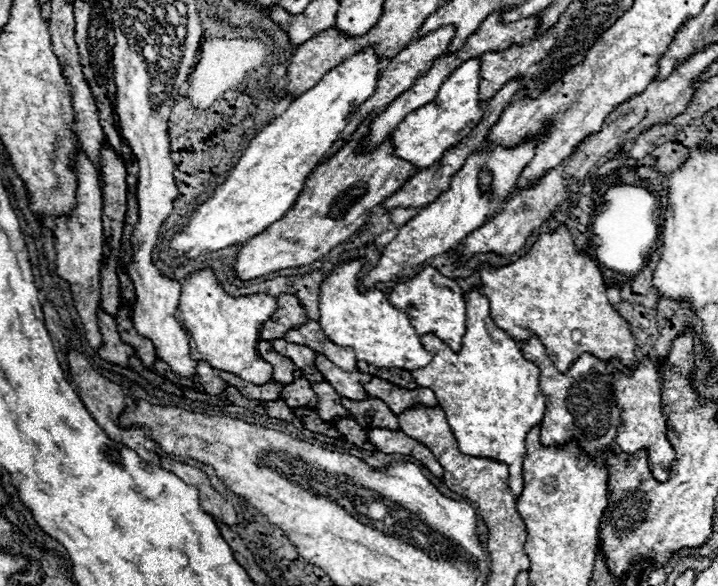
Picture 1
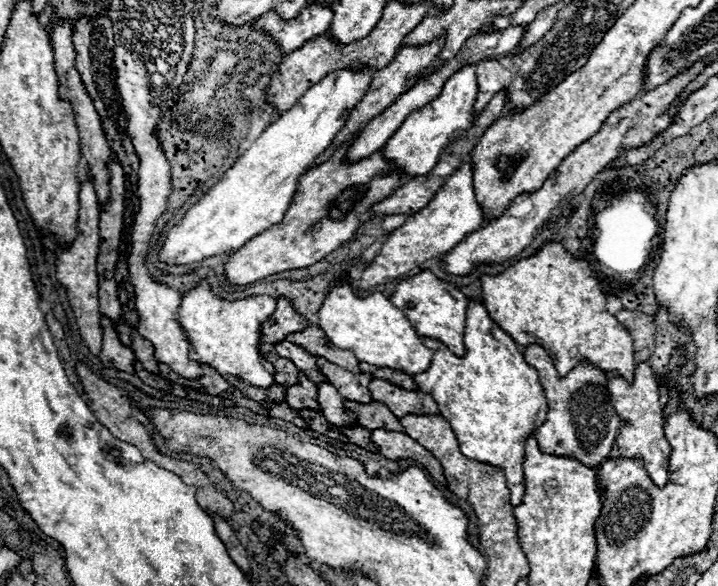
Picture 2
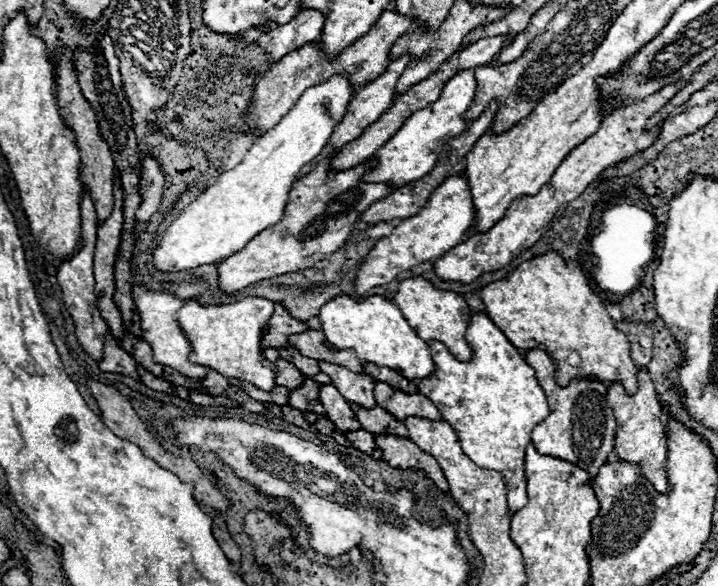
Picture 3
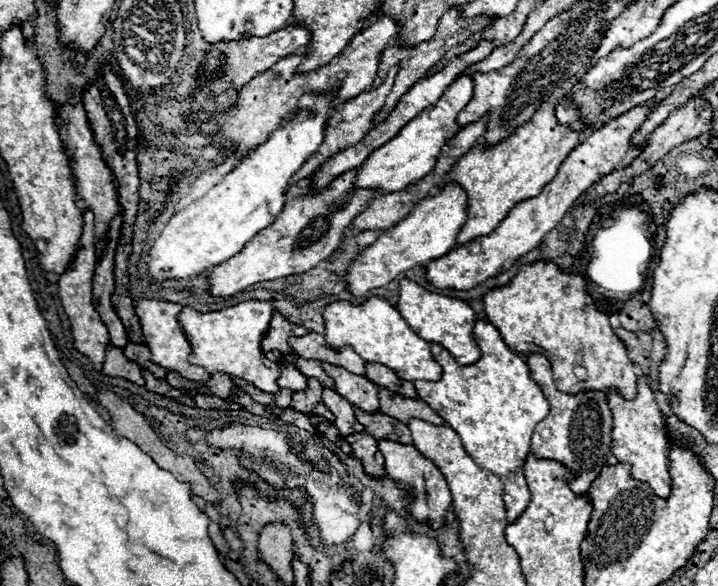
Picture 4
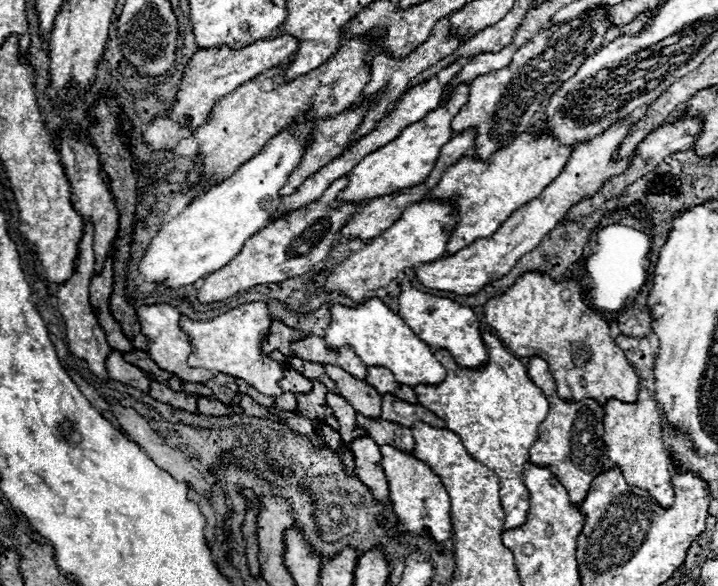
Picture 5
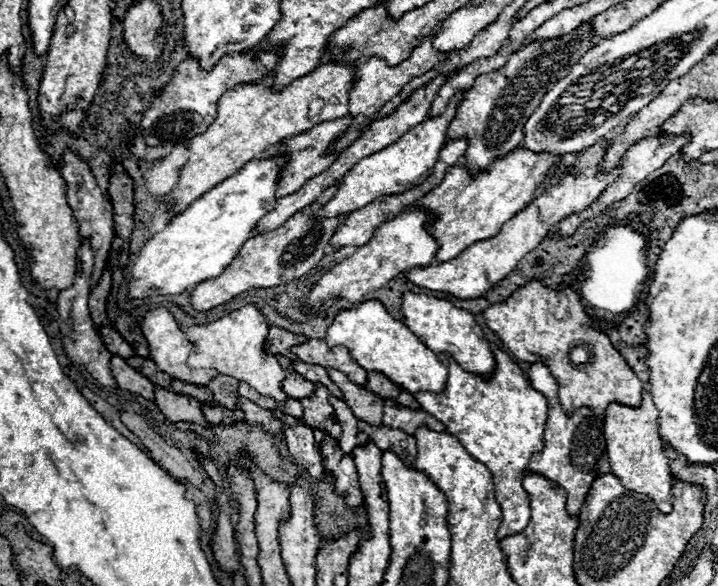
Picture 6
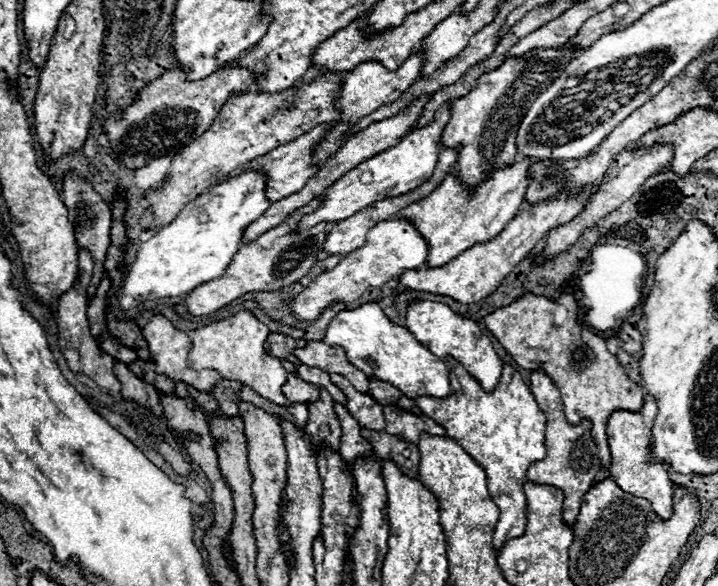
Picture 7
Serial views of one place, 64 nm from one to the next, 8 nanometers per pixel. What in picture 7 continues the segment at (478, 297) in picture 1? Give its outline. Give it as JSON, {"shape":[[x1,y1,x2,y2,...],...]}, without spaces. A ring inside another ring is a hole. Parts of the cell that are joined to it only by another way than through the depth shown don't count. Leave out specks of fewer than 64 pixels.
{"shape":[[446,356,442,360,450,372,450,396,418,396,416,404,426,416,444,426,446,434,456,438,456,442,486,470,488,490,492,492,490,496,500,508,500,518,494,530,494,546,500,550,506,540,518,538,526,530,526,494,522,486,526,482,526,470,530,464,546,454,546,416,542,414,520,372,510,364,504,364,496,388,492,392,486,392,478,380,470,376,452,356]]}

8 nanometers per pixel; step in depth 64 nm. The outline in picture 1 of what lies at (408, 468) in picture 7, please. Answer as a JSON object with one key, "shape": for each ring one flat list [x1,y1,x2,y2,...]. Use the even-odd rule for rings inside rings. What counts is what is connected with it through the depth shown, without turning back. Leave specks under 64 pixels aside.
{"shape":[[342,398,342,406,352,414,352,418,364,426,366,430,370,428,388,428,388,430,398,430,398,418,396,414,378,398,364,398,358,402,350,402,348,398]]}

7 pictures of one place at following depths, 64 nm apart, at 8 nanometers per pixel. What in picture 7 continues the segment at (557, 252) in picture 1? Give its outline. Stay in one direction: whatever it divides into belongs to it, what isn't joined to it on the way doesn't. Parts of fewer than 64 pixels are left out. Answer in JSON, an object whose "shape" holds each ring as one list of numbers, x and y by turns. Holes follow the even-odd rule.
{"shape":[[524,294,508,306,494,310,492,314,484,316,484,322,486,328,496,336,496,340,508,350,508,354,512,354,518,366,528,370,546,370,546,374,554,380,562,394,564,414,568,422,578,422,580,418,592,420,592,434,598,442,598,454,602,464,608,468,610,448,606,442,606,420,612,410,638,412,642,408,644,390,628,378,618,358,608,352,606,340,590,332,588,326,582,326,576,298,572,294,564,294,562,304,566,304,568,308,568,318,562,324,554,322,554,308,558,306,558,302,534,294],[574,350,582,350,586,354,586,360,582,364,576,364,572,360]]}

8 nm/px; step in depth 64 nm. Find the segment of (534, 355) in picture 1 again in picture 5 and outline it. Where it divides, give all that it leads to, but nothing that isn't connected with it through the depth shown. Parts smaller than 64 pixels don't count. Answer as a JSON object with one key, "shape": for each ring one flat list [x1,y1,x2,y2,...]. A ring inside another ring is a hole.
{"shape":[[538,356,530,358,528,376,532,378,532,382,536,386,540,386,540,390,548,396,548,402,550,402,550,412,548,412,546,420,540,424,538,438,536,438,536,442,530,450,530,462,550,464,554,476,566,486,566,490,570,494,570,500,574,504,580,504,590,490,590,482,598,474,602,474,602,462,600,460,596,462,596,458,602,456,602,460,604,460,604,456,608,454,606,444,604,444,604,416,606,416,606,410,594,398,586,398,586,400,580,400,580,402,568,402,568,400,558,398,556,384,554,384,554,378,550,374,550,368]]}

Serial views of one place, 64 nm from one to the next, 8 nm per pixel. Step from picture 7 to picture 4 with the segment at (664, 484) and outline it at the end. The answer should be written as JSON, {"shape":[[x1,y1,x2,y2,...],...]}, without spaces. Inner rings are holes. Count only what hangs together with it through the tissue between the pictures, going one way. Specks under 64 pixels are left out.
{"shape":[[638,376,638,396,634,400,624,400,618,390,608,392,608,406,612,410,612,454,618,462,632,464,632,478,648,482,660,498,670,496,670,476,668,476,668,434,664,428,662,412,654,400,654,390,648,386,646,376]]}

